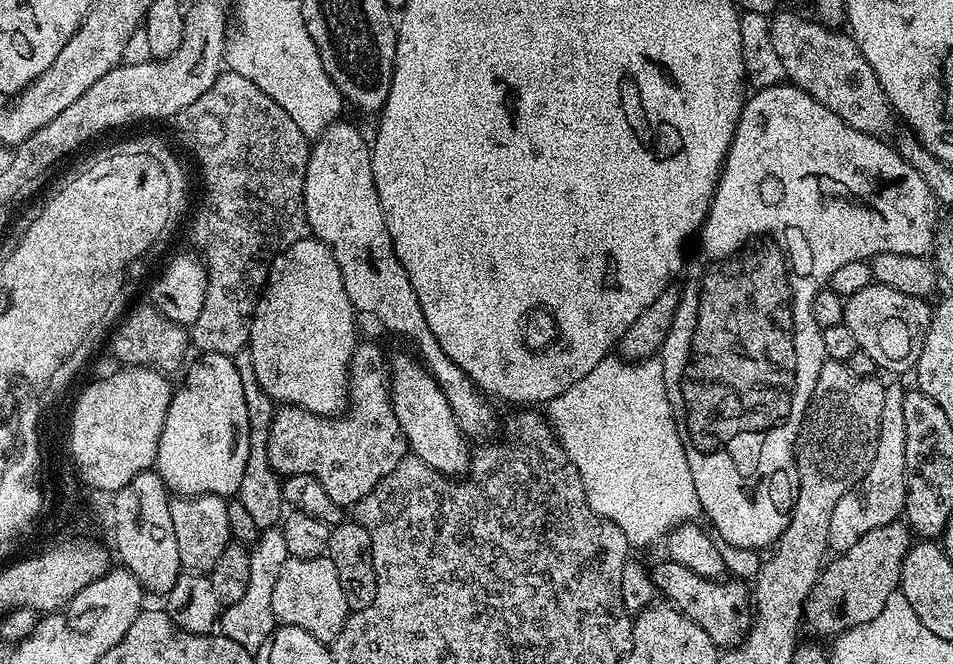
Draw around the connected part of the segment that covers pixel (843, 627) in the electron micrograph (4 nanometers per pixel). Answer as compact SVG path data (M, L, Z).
M897 522L870 530L858 538L854 546L833 555L825 563L804 604L803 627L808 627L816 636L835 638L841 632L849 632L854 626L862 626L878 618L878 614L882 614L882 606L886 606L886 598L897 595L902 562L913 543L914 536L907 523Z

